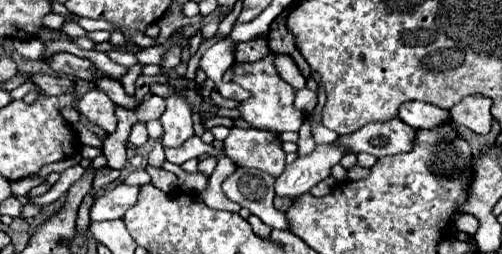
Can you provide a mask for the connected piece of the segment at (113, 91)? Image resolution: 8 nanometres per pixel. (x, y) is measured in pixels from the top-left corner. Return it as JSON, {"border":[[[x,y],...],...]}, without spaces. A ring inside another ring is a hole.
{"border":[[[102,77],[102,79],[96,81],[96,85],[100,85],[100,89],[104,89],[104,93],[108,93],[108,97],[110,97],[116,105],[120,105],[120,107],[124,107],[124,109],[128,109],[128,111],[136,111],[136,109],[138,109],[140,101],[136,101],[134,97],[130,97],[130,95],[124,91],[124,87],[122,87],[120,81],[110,79],[110,77]]]}

